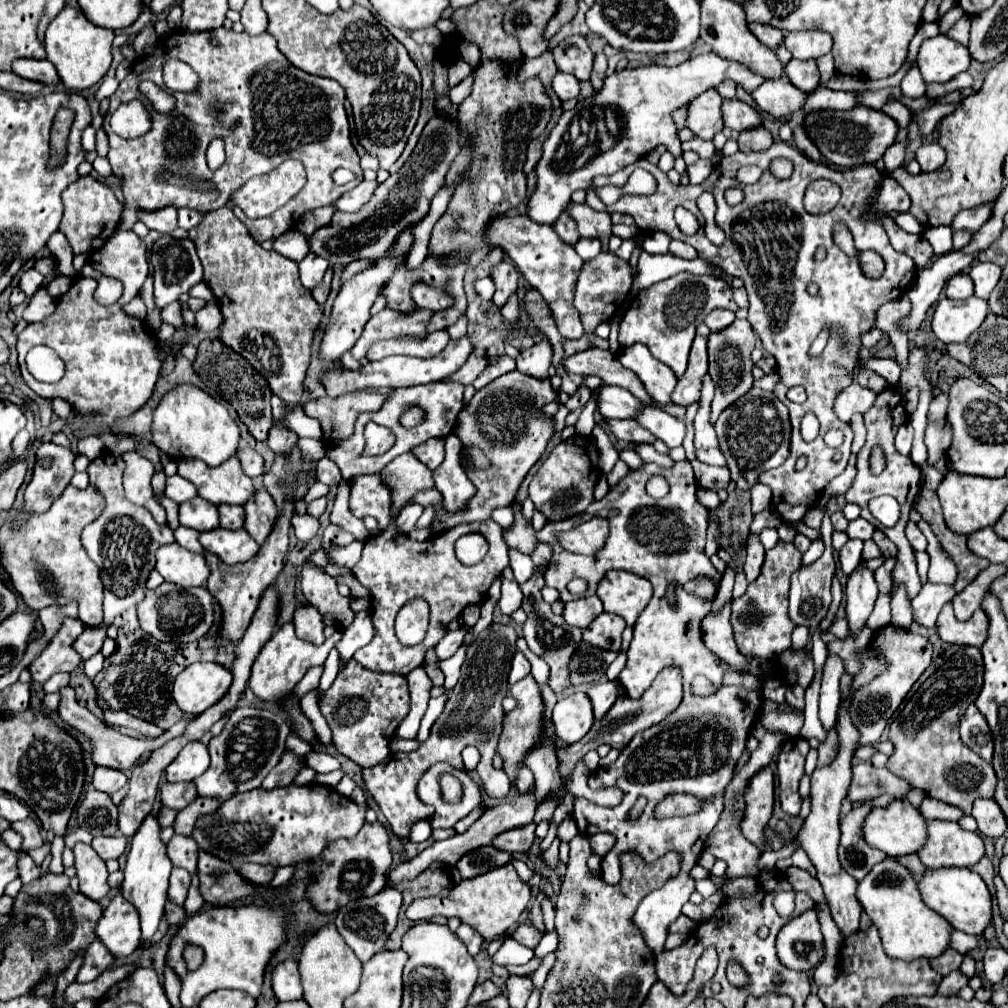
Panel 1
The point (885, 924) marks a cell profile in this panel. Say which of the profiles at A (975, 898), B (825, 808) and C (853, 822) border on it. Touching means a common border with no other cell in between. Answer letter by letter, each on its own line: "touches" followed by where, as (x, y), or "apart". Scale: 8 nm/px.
A: touches (932, 908)
B: touches (858, 898)
C: touches (872, 867)

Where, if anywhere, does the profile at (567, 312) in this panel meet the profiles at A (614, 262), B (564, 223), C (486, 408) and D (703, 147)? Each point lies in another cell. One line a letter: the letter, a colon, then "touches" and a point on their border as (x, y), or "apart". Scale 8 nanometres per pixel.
A: touches (573, 300)
B: touches (561, 237)
C: apart
D: apart

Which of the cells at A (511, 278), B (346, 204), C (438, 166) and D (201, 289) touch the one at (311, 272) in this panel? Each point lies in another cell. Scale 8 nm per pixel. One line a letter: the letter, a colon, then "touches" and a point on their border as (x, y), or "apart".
A: apart
B: apart
C: touches (321, 257)
D: apart

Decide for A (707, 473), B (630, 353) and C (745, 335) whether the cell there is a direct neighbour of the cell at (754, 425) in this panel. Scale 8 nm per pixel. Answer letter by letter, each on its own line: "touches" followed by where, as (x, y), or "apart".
A: touches (729, 471)
B: apart
C: touches (731, 405)

